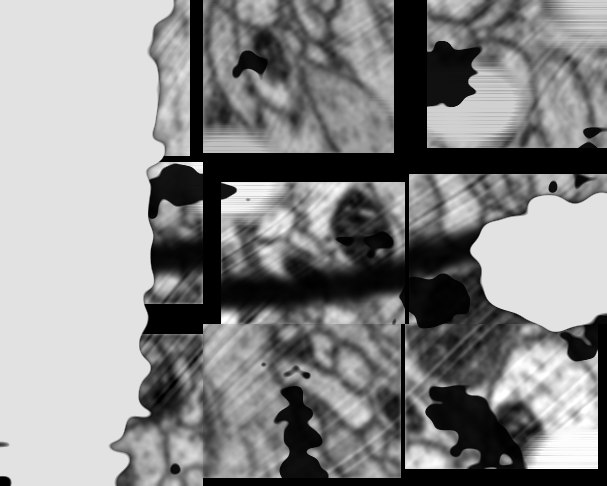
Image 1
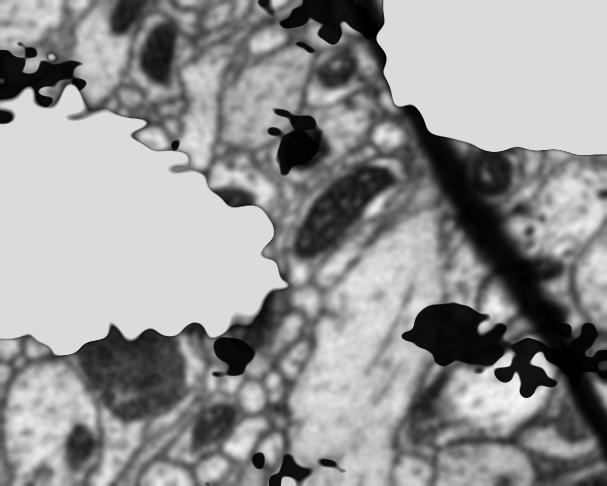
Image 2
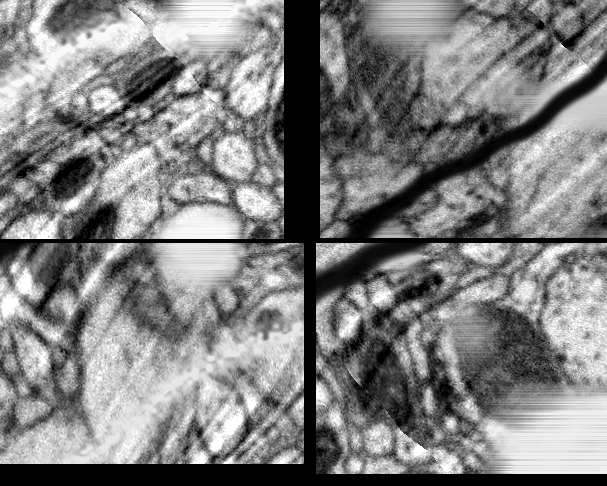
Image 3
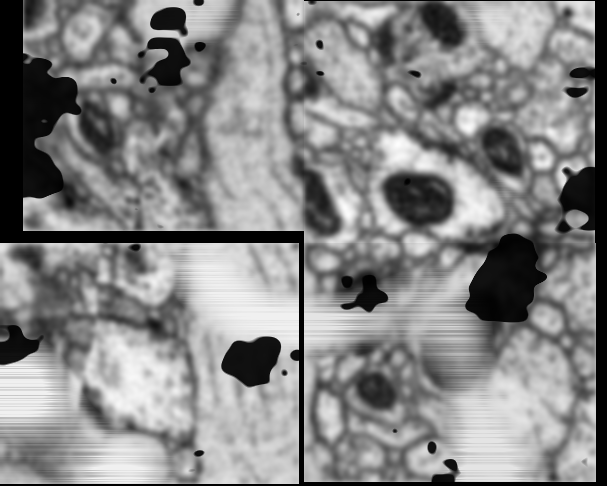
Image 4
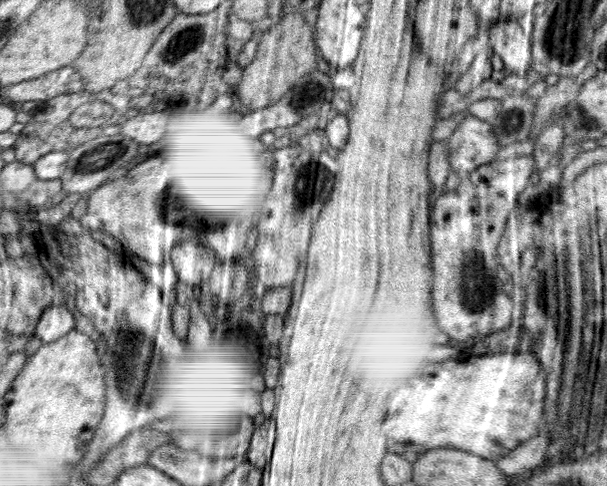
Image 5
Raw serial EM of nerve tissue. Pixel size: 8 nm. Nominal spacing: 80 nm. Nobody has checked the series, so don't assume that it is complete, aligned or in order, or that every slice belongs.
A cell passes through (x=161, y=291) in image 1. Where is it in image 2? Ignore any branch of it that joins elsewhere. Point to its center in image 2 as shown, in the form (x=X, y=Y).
(x=500, y=303)

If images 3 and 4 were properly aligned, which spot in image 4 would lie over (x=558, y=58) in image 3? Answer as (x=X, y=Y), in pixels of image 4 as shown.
(x=205, y=405)

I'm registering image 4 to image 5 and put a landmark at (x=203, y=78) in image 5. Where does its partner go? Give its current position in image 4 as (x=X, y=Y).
(x=412, y=62)

